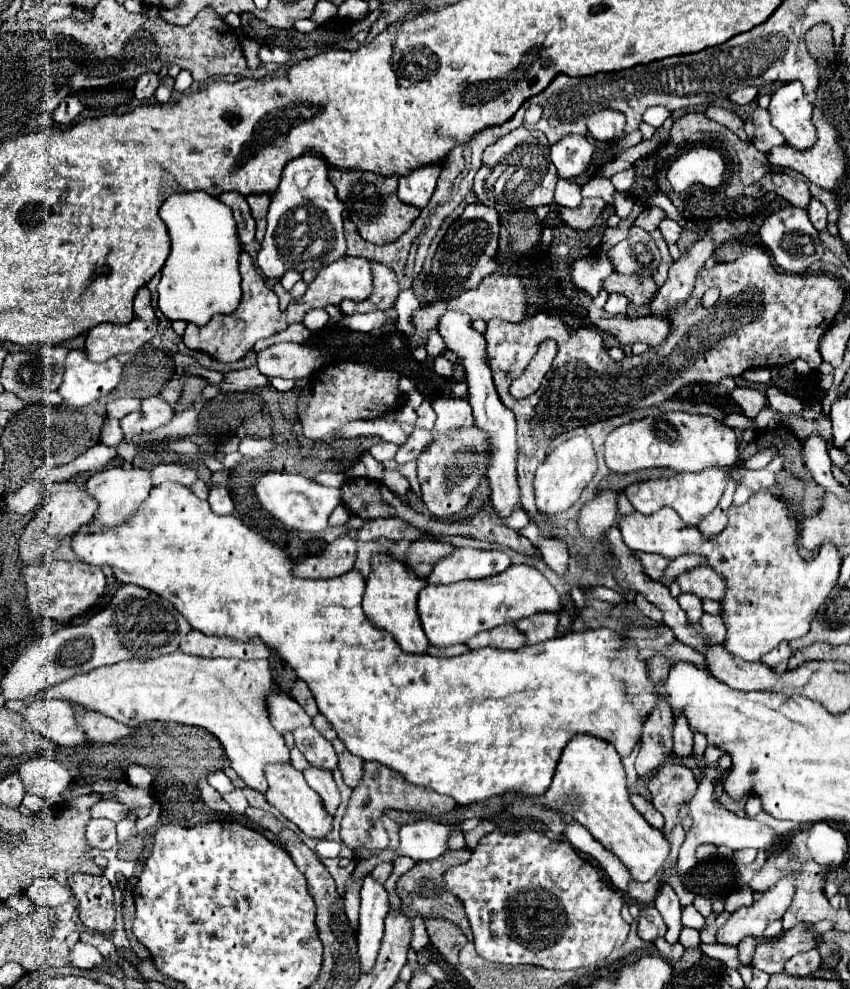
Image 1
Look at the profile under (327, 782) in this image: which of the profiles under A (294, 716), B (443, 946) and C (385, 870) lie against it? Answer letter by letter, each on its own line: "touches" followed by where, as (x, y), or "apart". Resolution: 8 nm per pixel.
A: apart
B: apart
C: apart

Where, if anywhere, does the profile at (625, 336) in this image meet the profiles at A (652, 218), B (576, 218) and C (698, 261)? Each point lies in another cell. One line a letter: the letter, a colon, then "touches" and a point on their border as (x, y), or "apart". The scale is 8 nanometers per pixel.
A: apart
B: apart
C: touches (658, 317)

